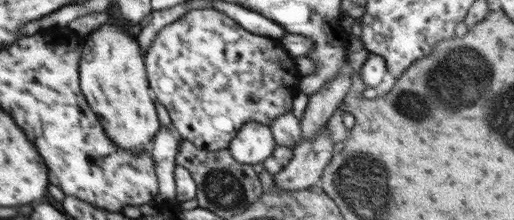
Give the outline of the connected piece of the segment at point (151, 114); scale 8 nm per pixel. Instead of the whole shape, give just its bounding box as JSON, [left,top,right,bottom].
[79,23,161,154]

